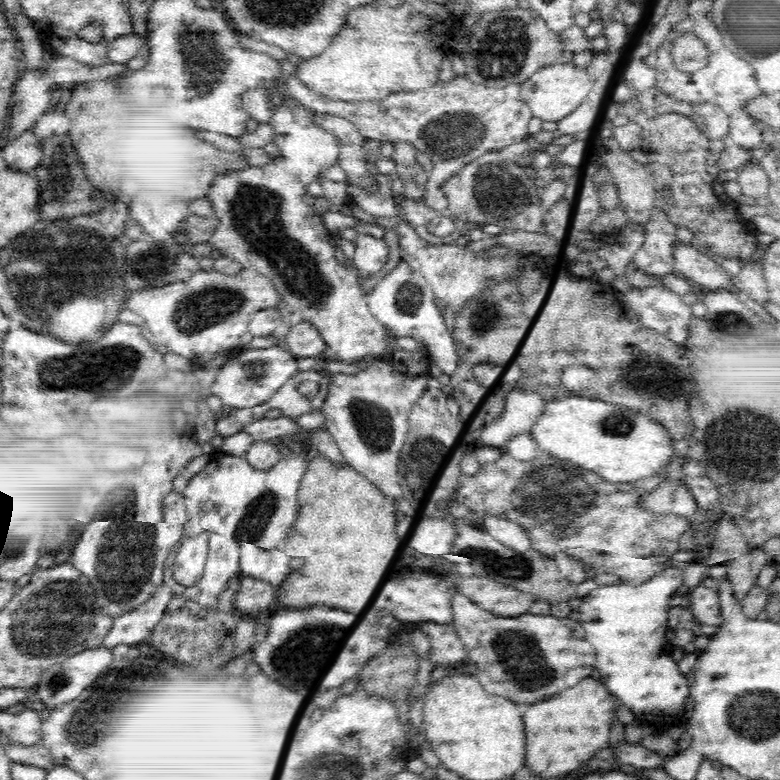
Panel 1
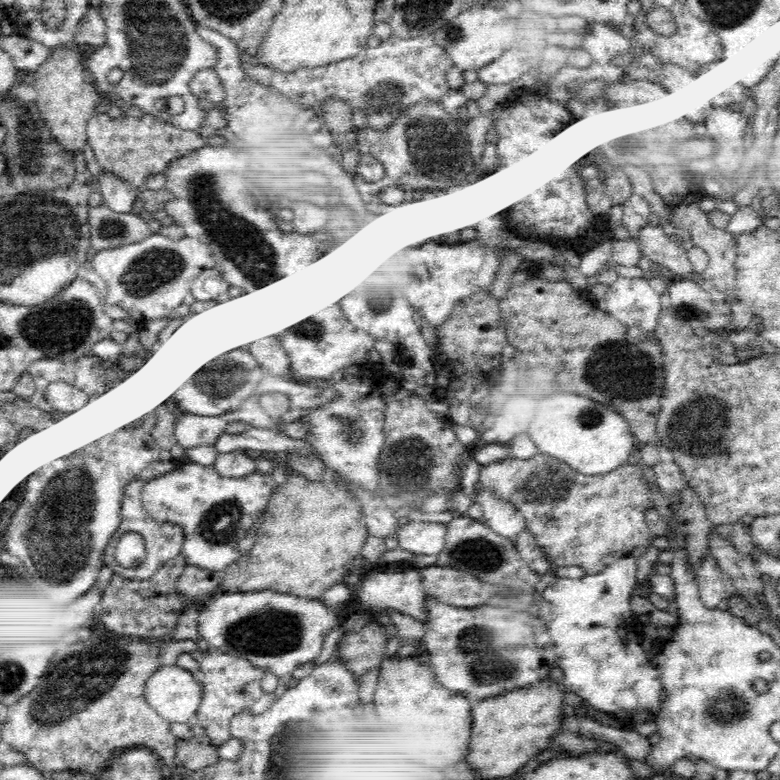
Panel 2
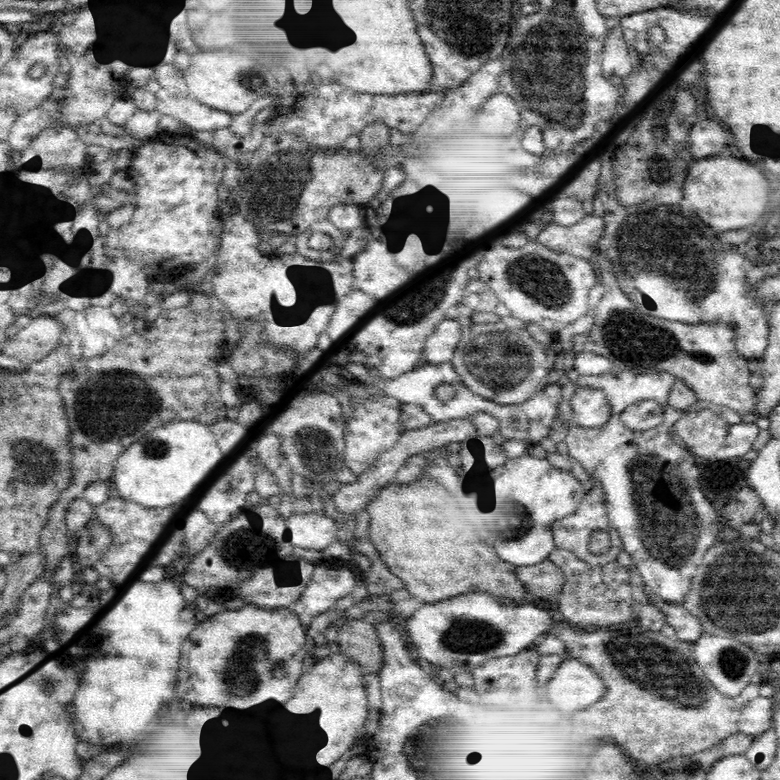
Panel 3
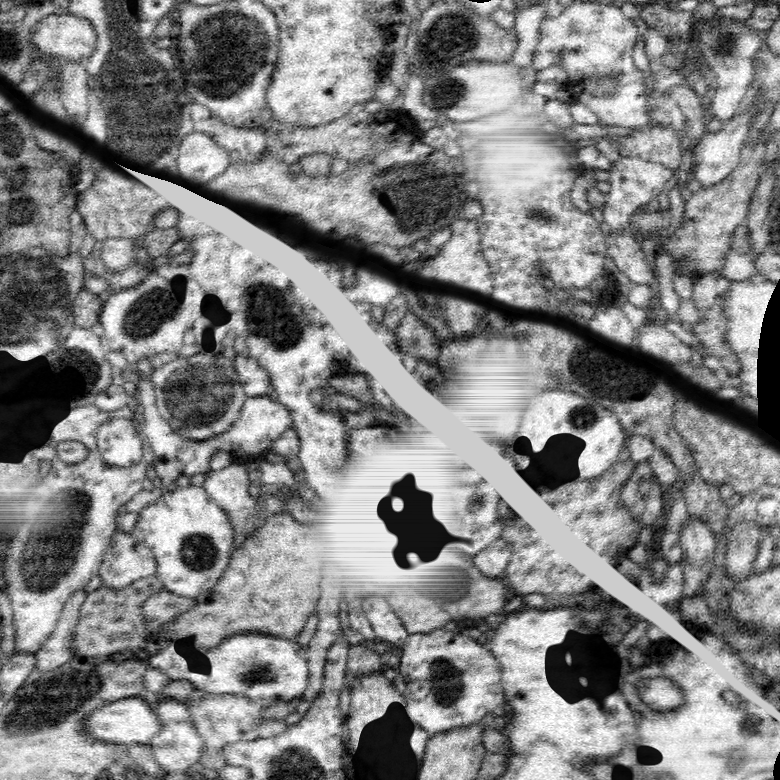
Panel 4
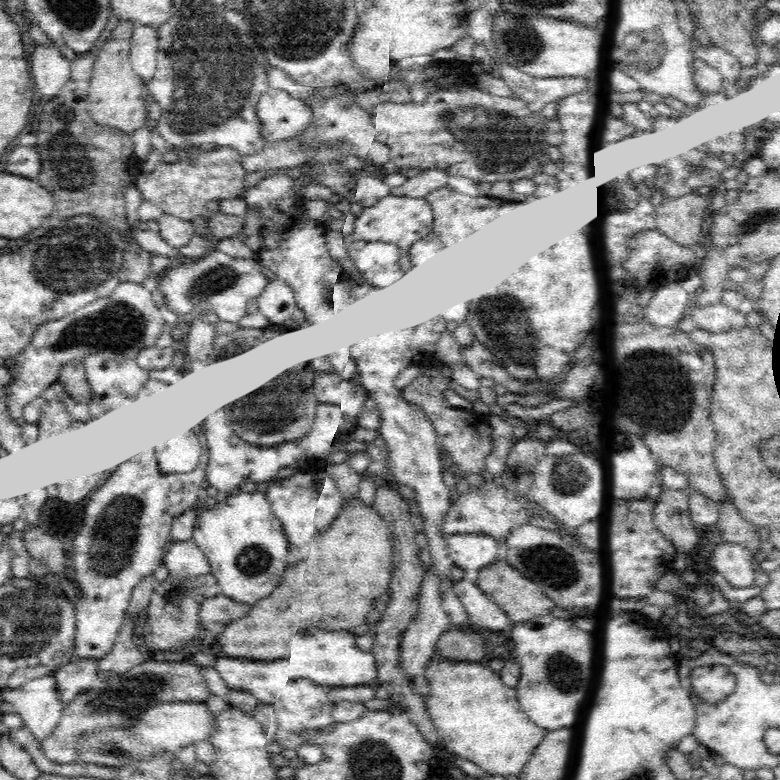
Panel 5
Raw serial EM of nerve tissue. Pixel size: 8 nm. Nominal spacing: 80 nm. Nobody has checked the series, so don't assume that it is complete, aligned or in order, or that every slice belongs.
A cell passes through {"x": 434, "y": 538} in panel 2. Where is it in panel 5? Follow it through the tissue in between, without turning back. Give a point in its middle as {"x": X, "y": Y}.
{"x": 470, "y": 552}

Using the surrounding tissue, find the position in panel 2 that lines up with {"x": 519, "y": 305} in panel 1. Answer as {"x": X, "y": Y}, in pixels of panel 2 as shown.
{"x": 491, "y": 302}

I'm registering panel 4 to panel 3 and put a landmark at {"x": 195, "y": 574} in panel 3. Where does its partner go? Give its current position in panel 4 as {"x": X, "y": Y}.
{"x": 491, "y": 603}

